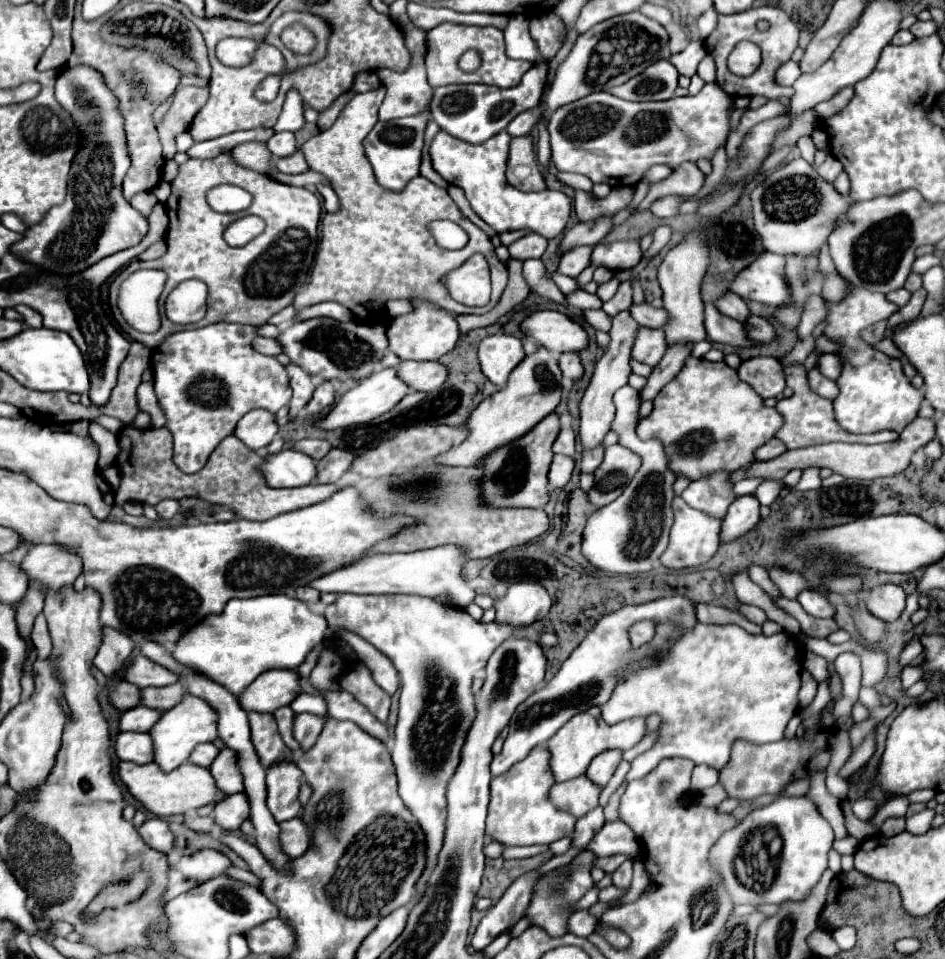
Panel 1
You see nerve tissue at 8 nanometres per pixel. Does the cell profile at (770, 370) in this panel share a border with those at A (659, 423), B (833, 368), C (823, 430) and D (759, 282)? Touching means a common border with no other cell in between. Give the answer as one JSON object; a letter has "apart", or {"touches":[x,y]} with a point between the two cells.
{"A":{"touches":[749,385]},"B":"apart","C":{"touches":[784,375]},"D":"apart"}

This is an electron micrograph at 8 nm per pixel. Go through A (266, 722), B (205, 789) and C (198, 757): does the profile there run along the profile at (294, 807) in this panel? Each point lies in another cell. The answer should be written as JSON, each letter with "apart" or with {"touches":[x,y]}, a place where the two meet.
{"A":{"touches":[279,760]},"B":"apart","C":"apart"}

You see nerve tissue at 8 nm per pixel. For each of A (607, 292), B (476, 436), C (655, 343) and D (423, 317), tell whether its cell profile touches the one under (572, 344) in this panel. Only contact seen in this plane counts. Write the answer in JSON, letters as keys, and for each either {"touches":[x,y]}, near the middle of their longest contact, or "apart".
{"A":"apart","B":{"touches":[548,350]},"C":"apart","D":"apart"}

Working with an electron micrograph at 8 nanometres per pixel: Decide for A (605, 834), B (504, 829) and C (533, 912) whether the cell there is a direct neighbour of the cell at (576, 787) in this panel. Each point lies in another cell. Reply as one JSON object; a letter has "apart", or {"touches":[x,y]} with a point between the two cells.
{"A":"apart","B":{"touches":[558,807]},"C":"apart"}

